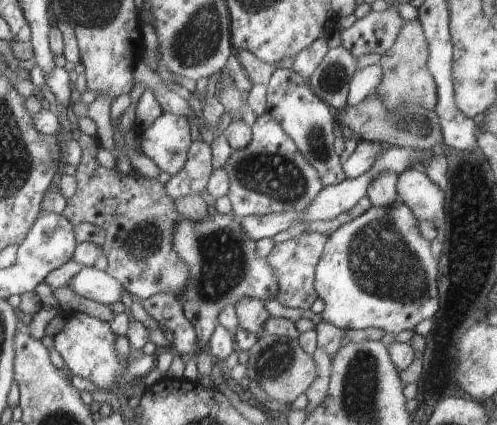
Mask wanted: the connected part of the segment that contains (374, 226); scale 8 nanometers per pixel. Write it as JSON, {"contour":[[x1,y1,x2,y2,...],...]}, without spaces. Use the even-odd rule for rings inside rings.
{"contour":[[400,199,395,205,377,207,372,206,360,216,347,221,346,224,338,227,332,234,328,235,324,245,323,253,315,268,314,290,317,296,324,300,325,308,321,312,321,317,327,323,333,324,339,329,365,329,366,327,374,327,375,329,385,330,387,333,397,335,402,331,414,331,414,327,424,320,424,318,432,318,438,310,438,259,432,256,431,244,427,242,418,229,419,220,414,216,410,207]]}

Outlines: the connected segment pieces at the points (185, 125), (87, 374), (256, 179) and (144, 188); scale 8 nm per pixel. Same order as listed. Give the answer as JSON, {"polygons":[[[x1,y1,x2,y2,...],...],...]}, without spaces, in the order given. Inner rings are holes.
{"polygons":[[[164,113,140,134,140,148,161,172,170,176,184,168,190,148,190,122,187,117]],[[77,311,76,314,68,314,65,317,67,321,64,327,53,336,53,339,54,346,60,352,68,370,74,375,90,380,102,390,118,387,114,379,124,372,128,359,118,362,114,354,114,346,112,346,115,334,112,332,110,323,96,317,90,318,90,315,86,316,86,313,78,314]],[[267,112,258,114,251,131,251,141,244,149,233,150,232,156,224,166,229,176,227,196,232,204,232,214,240,219,246,215,269,215,288,212,290,209,303,211,326,185,322,184,318,171,310,166,309,161,298,150,296,143,284,132,280,123,275,121]],[[81,134,78,141,82,149,80,162,77,164,76,193,67,200,61,213,74,226,80,223,90,223,104,228,106,233,103,244,103,254,108,261,109,275,120,281,123,288,134,298,146,301,153,299,158,293,172,293,180,298,189,283,188,265,173,249,173,236,177,222,181,216,175,209,175,199,166,194,165,186,158,179,149,179,135,173,123,175,117,170,107,169,94,161,95,142,89,135]]]}

